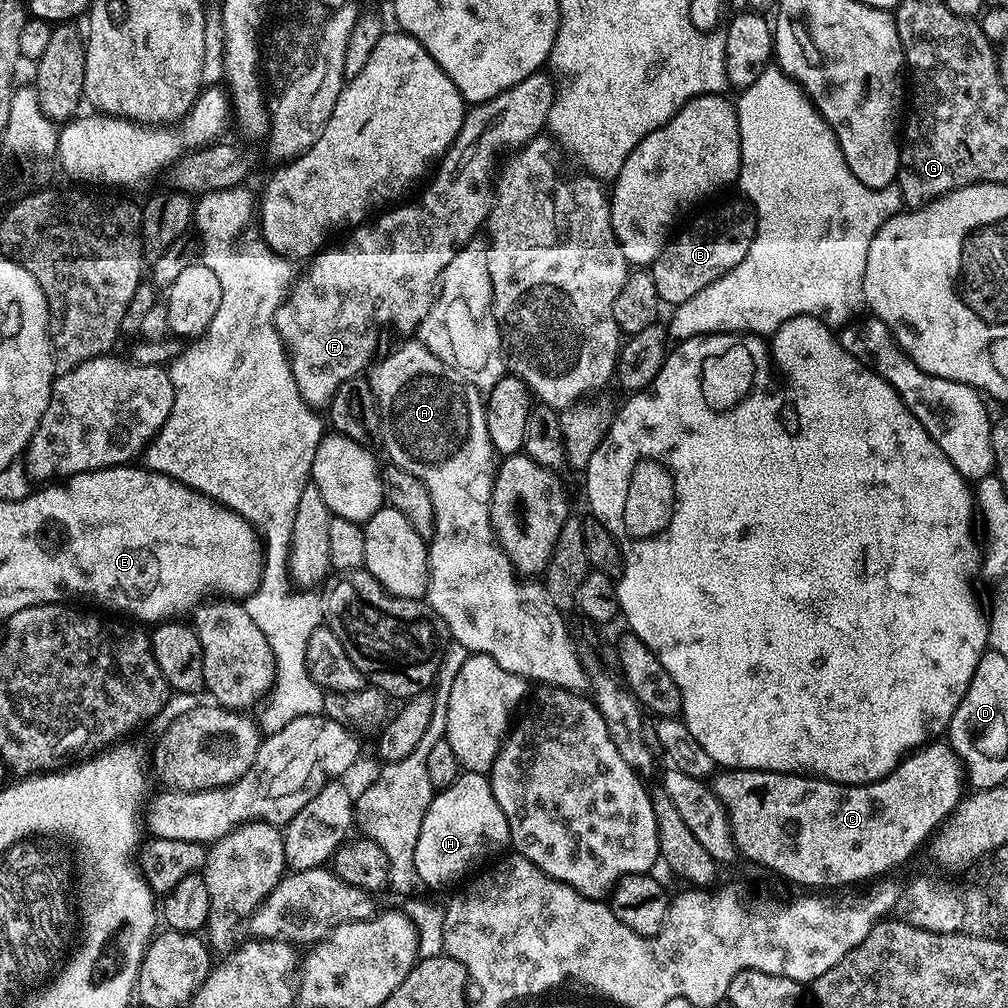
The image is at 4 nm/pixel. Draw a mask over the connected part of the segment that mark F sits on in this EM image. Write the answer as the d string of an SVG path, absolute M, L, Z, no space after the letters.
M544 75L527 76L513 88L499 92L493 100L469 107L464 113L456 141L439 157L434 168L436 177L421 194L420 204L401 203L396 206L401 208L393 207L388 210L393 212L385 211L380 214L385 216L377 215L371 222L353 227L347 233L349 236L345 244L337 248L328 246L317 252L307 261L308 269L295 277L276 312L276 332L288 353L294 382L311 408L320 410L331 404L334 394L344 383L361 375L365 371L363 368L367 369L377 359L376 347L380 344L383 328L393 328L398 335L404 336L400 338L408 338L411 332L413 335L419 329L426 314L430 314L446 266L450 266L461 248L473 243L472 235L485 227L492 213L494 173L498 168L496 159L503 152L511 153L523 148L545 131L550 106L556 100L557 85L552 84L551 75Z

